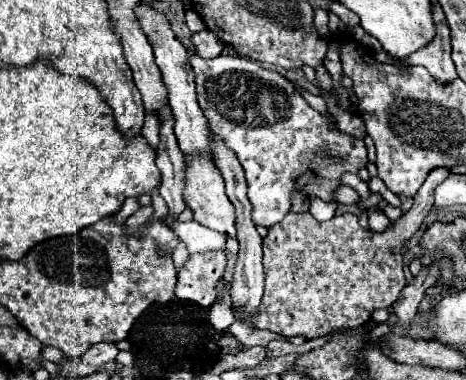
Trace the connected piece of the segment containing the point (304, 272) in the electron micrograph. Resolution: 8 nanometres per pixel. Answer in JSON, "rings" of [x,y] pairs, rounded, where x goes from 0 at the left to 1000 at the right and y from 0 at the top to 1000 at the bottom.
{"rings":[[[936,442],[888,516],[888,542],[820,616],[777,600],[760,563],[678,584],[661,558],[618,558],[609,579],[575,600],[562,642],[571,753],[558,821],[541,832],[541,853],[605,884],[674,895],[725,863],[781,858],[807,811],[837,811],[871,753],[863,711],[867,642],[901,605],[918,553],[931,542],[931,495],[953,479],[961,458],[957,442]]]}

